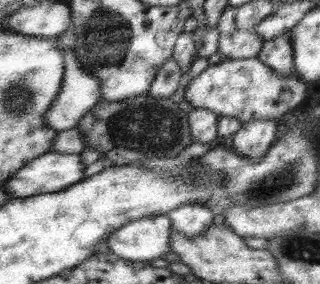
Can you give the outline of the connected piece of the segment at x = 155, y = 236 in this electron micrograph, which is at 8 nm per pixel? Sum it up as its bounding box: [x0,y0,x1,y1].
[107,215,172,262]

